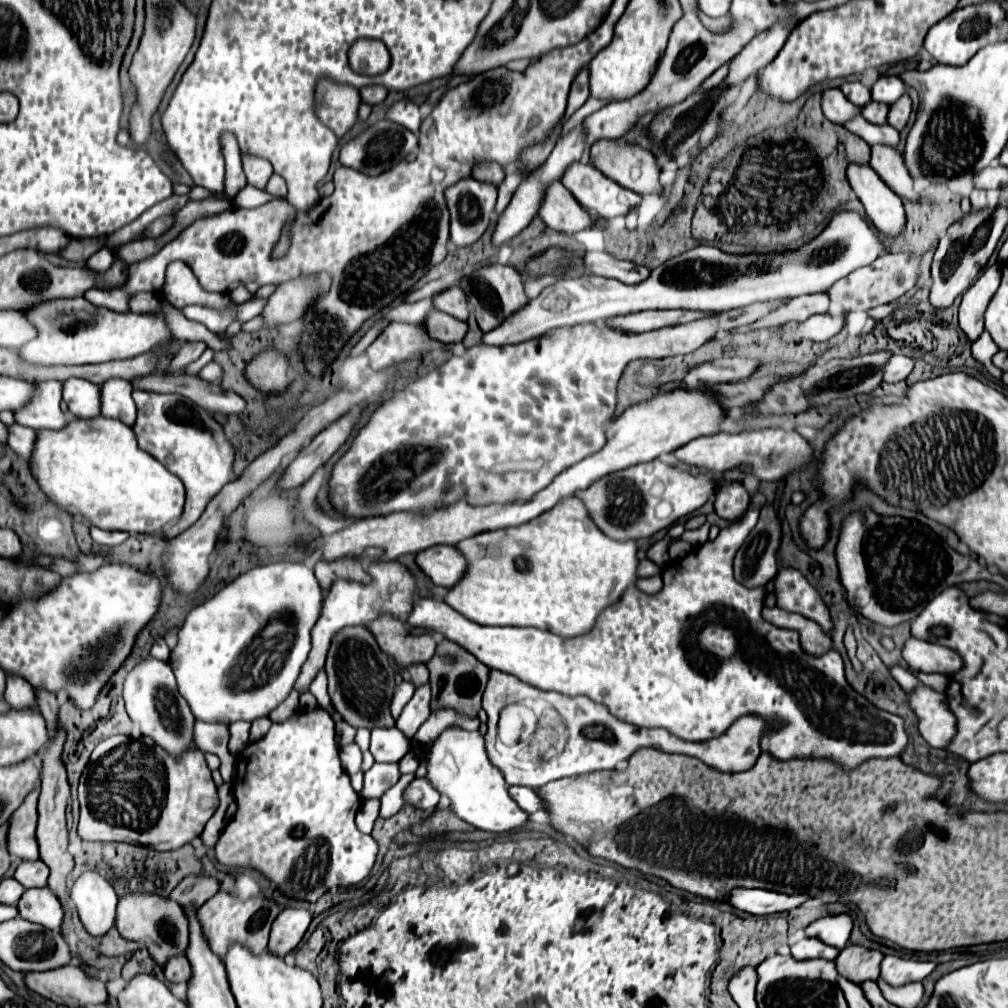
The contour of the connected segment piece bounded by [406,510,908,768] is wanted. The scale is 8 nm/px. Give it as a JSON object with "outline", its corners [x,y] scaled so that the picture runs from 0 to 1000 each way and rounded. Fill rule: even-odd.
{"outline":[[[742,506],[740,514],[724,520],[722,524],[714,526],[712,534],[708,538],[700,538],[696,542],[692,542],[690,546],[687,546],[679,556],[675,556],[673,560],[665,562],[663,565],[659,565],[659,583],[657,587],[653,587],[651,591],[639,589],[637,585],[633,585],[631,581],[621,583],[621,587],[613,593],[611,599],[605,599],[603,603],[599,603],[599,607],[595,607],[591,619],[587,621],[585,627],[577,629],[577,631],[569,631],[569,633],[558,633],[552,631],[544,625],[536,625],[536,623],[488,623],[488,621],[474,621],[472,617],[466,617],[464,613],[460,613],[456,607],[452,607],[450,603],[446,603],[440,595],[431,595],[431,593],[419,593],[415,591],[415,595],[411,595],[409,599],[409,607],[403,615],[405,621],[409,623],[421,623],[425,627],[433,627],[438,629],[442,635],[448,635],[452,639],[456,639],[458,643],[462,643],[466,649],[470,649],[478,659],[482,659],[486,665],[498,665],[502,669],[512,671],[514,675],[518,675],[520,679],[526,679],[530,683],[536,685],[552,685],[556,688],[562,690],[583,690],[589,696],[601,698],[605,702],[605,706],[609,710],[613,710],[615,714],[621,714],[625,718],[631,718],[635,722],[661,722],[663,726],[667,726],[669,730],[677,732],[677,734],[685,734],[685,736],[696,736],[696,734],[704,734],[704,732],[712,732],[716,726],[720,726],[720,722],[724,722],[724,718],[736,710],[736,708],[752,708],[758,714],[778,714],[778,720],[770,726],[762,726],[754,740],[758,746],[764,746],[766,750],[774,752],[774,754],[782,754],[782,752],[802,752],[802,750],[812,750],[812,752],[823,752],[831,758],[835,758],[837,762],[847,762],[851,758],[855,758],[857,754],[863,752],[883,752],[883,750],[893,750],[893,746],[897,746],[899,738],[901,738],[901,730],[897,726],[897,714],[893,710],[887,710],[883,706],[875,706],[873,702],[867,702],[867,698],[863,698],[857,690],[851,690],[851,687],[847,687],[847,683],[843,683],[843,679],[839,679],[837,673],[837,659],[835,653],[829,645],[819,647],[817,651],[810,653],[800,649],[794,643],[794,635],[792,635],[792,627],[790,625],[782,625],[782,623],[772,623],[762,619],[760,615],[756,615],[756,595],[758,595],[758,583],[740,583],[736,579],[732,579],[726,571],[726,554],[730,552],[732,544],[736,542],[736,538],[740,536],[740,532],[744,530],[744,526],[750,522],[752,518],[752,506]]]}

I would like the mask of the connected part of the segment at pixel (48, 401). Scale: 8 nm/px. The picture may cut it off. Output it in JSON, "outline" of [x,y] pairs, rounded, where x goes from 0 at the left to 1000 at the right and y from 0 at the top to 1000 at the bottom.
{"outline":[[[44,377],[34,379],[34,393],[14,411],[14,417],[22,423],[34,427],[60,427],[67,421],[63,409],[60,407],[62,397],[62,379]]]}

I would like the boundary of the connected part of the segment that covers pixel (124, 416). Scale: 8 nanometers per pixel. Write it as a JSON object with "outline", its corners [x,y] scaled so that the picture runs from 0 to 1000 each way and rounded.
{"outline":[[[111,375],[99,383],[99,399],[101,399],[101,413],[115,415],[127,423],[135,417],[135,403],[131,397],[131,383],[125,377]]]}

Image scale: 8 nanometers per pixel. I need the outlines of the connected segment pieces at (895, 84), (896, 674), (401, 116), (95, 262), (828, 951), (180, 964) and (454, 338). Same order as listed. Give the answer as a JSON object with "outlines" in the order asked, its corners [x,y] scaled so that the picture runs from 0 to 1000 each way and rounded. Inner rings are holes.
{"outlines":[[[[873,75],[865,85],[865,99],[885,103],[899,91],[897,81],[891,75]]],[[[885,661],[885,663],[883,663],[883,669],[885,669],[885,673],[887,673],[899,687],[903,687],[903,685],[907,685],[907,683],[911,681],[911,673],[909,673],[901,663]]],[[[395,99],[391,101],[385,111],[383,111],[383,117],[393,121],[393,123],[399,123],[401,127],[405,127],[407,131],[415,133],[415,127],[419,123],[419,113],[417,113],[417,107],[405,99]]],[[[101,246],[97,248],[95,252],[91,252],[85,260],[85,264],[93,270],[105,270],[109,264],[113,262],[113,252],[107,248],[107,246]]],[[[796,931],[796,933],[792,933],[790,937],[786,937],[784,942],[786,942],[786,948],[788,948],[790,952],[796,952],[796,950],[829,952],[829,948],[831,948],[831,944],[833,944],[831,940],[821,938],[821,937],[817,937],[815,933],[812,933],[812,931]]],[[[177,948],[177,950],[169,952],[169,956],[165,956],[165,960],[163,960],[163,968],[167,974],[187,976],[187,972],[190,970],[190,960],[188,960],[188,954],[185,952],[185,948]]],[[[429,308],[421,319],[423,323],[423,329],[429,337],[435,337],[435,339],[458,339],[458,335],[462,333],[462,327],[464,327],[464,321],[458,319],[458,317],[452,317],[450,313],[444,313],[444,312],[438,312],[435,308]]]]}

